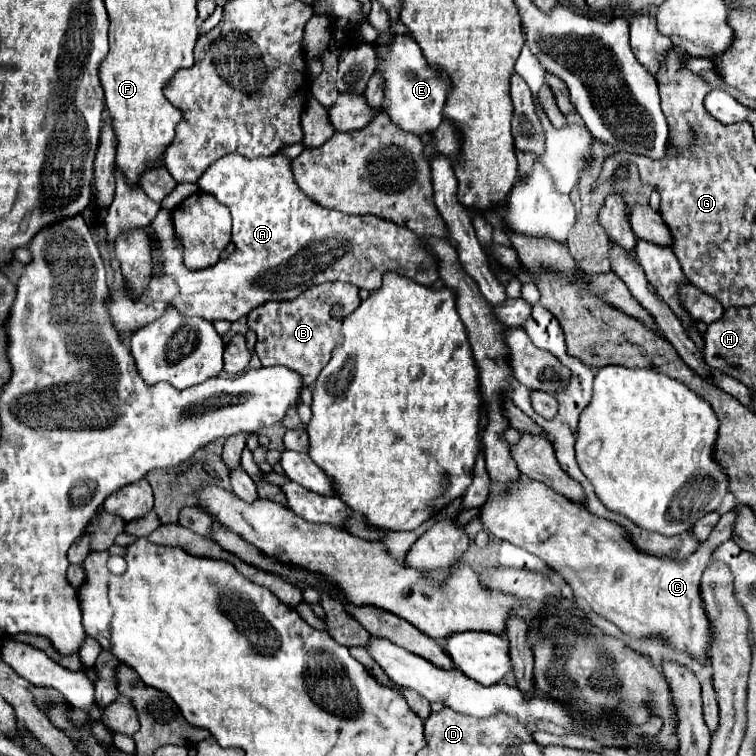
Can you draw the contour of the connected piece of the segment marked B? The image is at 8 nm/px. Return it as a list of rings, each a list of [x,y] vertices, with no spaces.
[[[332,281],[308,287],[290,301],[268,301],[252,309],[248,315],[248,329],[258,335],[256,353],[264,367],[282,365],[296,371],[304,385],[312,385],[322,367],[330,361],[334,347],[340,343],[342,321],[360,305],[358,287],[352,283]]]

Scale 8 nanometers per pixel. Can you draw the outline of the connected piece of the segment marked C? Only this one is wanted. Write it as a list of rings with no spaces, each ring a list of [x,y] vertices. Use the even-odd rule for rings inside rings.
[[[514,481],[508,487],[494,491],[490,489],[486,503],[480,507],[478,519],[484,529],[502,541],[510,541],[532,555],[540,557],[552,571],[562,575],[562,579],[570,585],[576,599],[586,601],[594,613],[606,617],[616,623],[624,633],[632,637],[648,637],[662,635],[672,647],[690,651],[694,657],[704,659],[710,649],[710,625],[700,599],[700,577],[702,565],[698,551],[690,555],[686,561],[676,563],[652,555],[644,555],[636,551],[636,547],[624,537],[624,529],[608,519],[600,519],[584,509],[582,503],[570,501],[564,495],[552,491],[548,485],[540,481]]]

